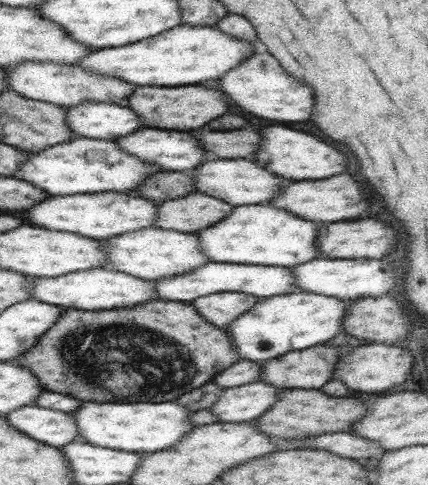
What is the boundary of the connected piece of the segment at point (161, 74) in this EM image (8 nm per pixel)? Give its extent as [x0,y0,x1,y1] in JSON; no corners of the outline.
[75,24,253,87]

